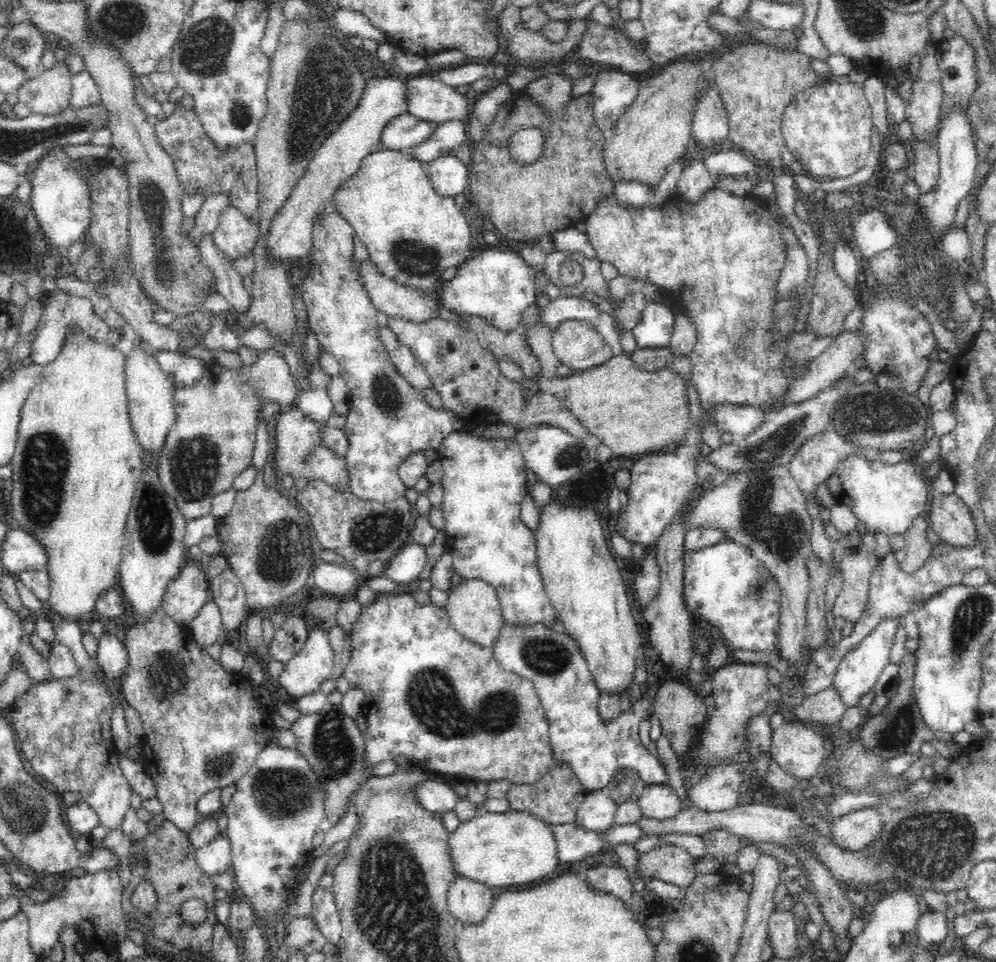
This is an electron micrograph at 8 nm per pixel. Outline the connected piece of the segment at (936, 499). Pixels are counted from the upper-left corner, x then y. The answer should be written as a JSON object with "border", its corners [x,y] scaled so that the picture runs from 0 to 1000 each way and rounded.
{"border":[[[937,512],[929,536],[936,551],[946,559],[947,568],[970,570],[984,563],[975,530],[959,512]]]}

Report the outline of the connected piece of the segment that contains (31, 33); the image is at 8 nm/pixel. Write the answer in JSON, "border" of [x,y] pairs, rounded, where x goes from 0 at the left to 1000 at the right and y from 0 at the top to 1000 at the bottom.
{"border":[[[21,22],[20,25],[10,27],[8,35],[3,40],[2,56],[34,77],[40,73],[44,42],[43,33],[34,25]]]}

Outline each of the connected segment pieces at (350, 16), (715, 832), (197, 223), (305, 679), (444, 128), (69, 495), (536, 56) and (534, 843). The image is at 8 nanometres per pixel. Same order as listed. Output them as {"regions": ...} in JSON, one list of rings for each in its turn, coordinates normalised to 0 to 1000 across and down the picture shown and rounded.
{"regions":[[[[352,9],[344,10],[343,15],[336,18],[337,32],[341,32],[346,40],[361,37],[363,42],[373,41],[379,45],[393,45],[389,34],[373,26],[369,19],[361,12],[354,12]]],[[[715,862],[706,867],[710,887],[715,889],[722,898],[740,896],[740,888],[747,875],[743,870],[725,862]]],[[[224,200],[205,207],[201,218],[195,225],[195,237],[189,241],[189,246],[195,256],[199,257],[205,245],[211,244],[217,239],[222,218],[229,212],[229,205]]],[[[321,650],[309,654],[305,672],[285,689],[279,711],[293,726],[303,727],[319,718],[333,701],[334,674],[328,659]]],[[[449,125],[422,150],[416,152],[416,162],[422,168],[432,168],[440,162],[455,159],[462,150],[472,149],[468,137],[468,125]]],[[[74,339],[70,343],[70,347],[68,347],[68,351],[64,351],[58,370],[50,378],[43,380],[43,390],[40,397],[30,405],[21,424],[21,437],[15,470],[10,480],[14,489],[11,497],[14,500],[14,505],[10,509],[10,534],[12,534],[12,538],[16,541],[16,545],[20,547],[20,550],[32,556],[45,570],[50,613],[45,628],[50,628],[50,634],[54,634],[54,638],[58,638],[58,642],[64,642],[65,646],[90,644],[94,638],[98,640],[96,627],[104,617],[113,612],[119,603],[119,589],[122,569],[126,564],[124,554],[128,546],[128,536],[133,526],[137,503],[143,489],[145,489],[145,472],[143,472],[145,469],[138,460],[132,445],[126,394],[126,370],[122,361],[114,359],[111,354],[94,356],[91,349],[88,351],[79,343],[79,339]]],[[[510,5],[510,8],[504,10],[502,17],[500,17],[500,29],[503,40],[508,40],[508,42],[506,42],[506,44],[508,44],[508,52],[510,56],[514,57],[517,68],[526,67],[531,70],[532,64],[544,64],[544,62],[546,62],[546,64],[565,64],[570,61],[568,60],[568,56],[572,56],[574,50],[576,50],[574,56],[578,56],[584,35],[586,35],[586,31],[589,30],[589,23],[587,23],[587,21],[579,21],[569,30],[569,36],[566,38],[566,42],[562,44],[552,44],[542,32],[528,30],[522,18],[522,10],[518,6]]],[[[512,843],[508,845],[479,846],[472,852],[465,853],[462,859],[450,868],[452,900],[458,910],[487,919],[495,925],[500,921],[516,921],[516,919],[532,919],[554,911],[564,899],[560,894],[557,871],[550,856],[528,843]]]]}

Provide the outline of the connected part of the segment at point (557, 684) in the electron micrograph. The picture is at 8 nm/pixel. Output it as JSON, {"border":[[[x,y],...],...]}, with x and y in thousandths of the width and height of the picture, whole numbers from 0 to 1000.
{"border":[[[540,646],[506,649],[494,675],[502,694],[535,709],[550,747],[555,790],[567,793],[584,817],[592,822],[604,821],[624,798],[640,802],[650,816],[671,814],[667,795],[646,774],[642,764],[643,749],[656,742],[655,726],[649,721],[639,728],[638,735],[628,741],[626,752],[604,751],[600,741],[603,719],[595,710],[579,667],[570,657],[559,657]]]}

